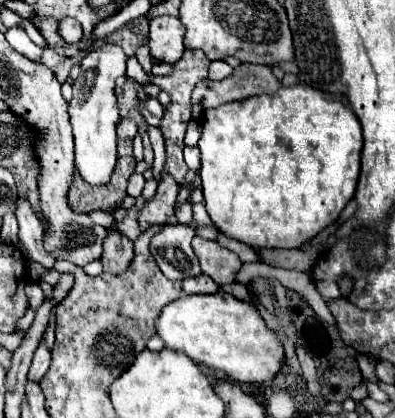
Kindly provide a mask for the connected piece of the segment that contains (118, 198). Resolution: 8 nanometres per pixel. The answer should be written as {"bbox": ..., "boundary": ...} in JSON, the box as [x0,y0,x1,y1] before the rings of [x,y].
{"bbox":[68,138,136,212],"boundary":[[[118,138],[118,160],[112,180],[104,186],[90,186],[74,172],[72,186],[68,190],[68,206],[76,212],[90,210],[114,210],[126,196],[128,178],[132,176],[136,160],[132,156],[132,138]]]}

